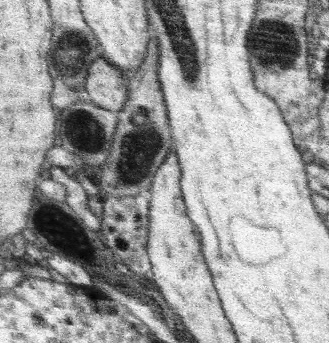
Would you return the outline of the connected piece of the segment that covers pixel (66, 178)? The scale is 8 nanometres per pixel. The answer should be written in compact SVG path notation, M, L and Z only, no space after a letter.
M57 167L57 182L60 182L66 188L66 199L64 200L73 212L77 214L77 217L84 223L87 228L91 230L100 230L100 222L95 217L95 214L89 210L87 205L88 195L85 189L81 187L81 183L73 176L70 170Z

